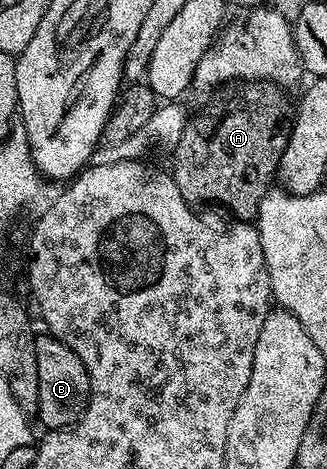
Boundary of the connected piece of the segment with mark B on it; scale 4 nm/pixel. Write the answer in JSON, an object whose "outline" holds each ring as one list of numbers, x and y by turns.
{"outline":[[41,333,36,336,35,356,39,375,39,401,36,418,41,419,42,428,45,429,72,427,74,423,80,420,89,404,89,378,83,361,79,361,77,354,67,345,63,345,63,341,59,341,54,335,48,333]]}

